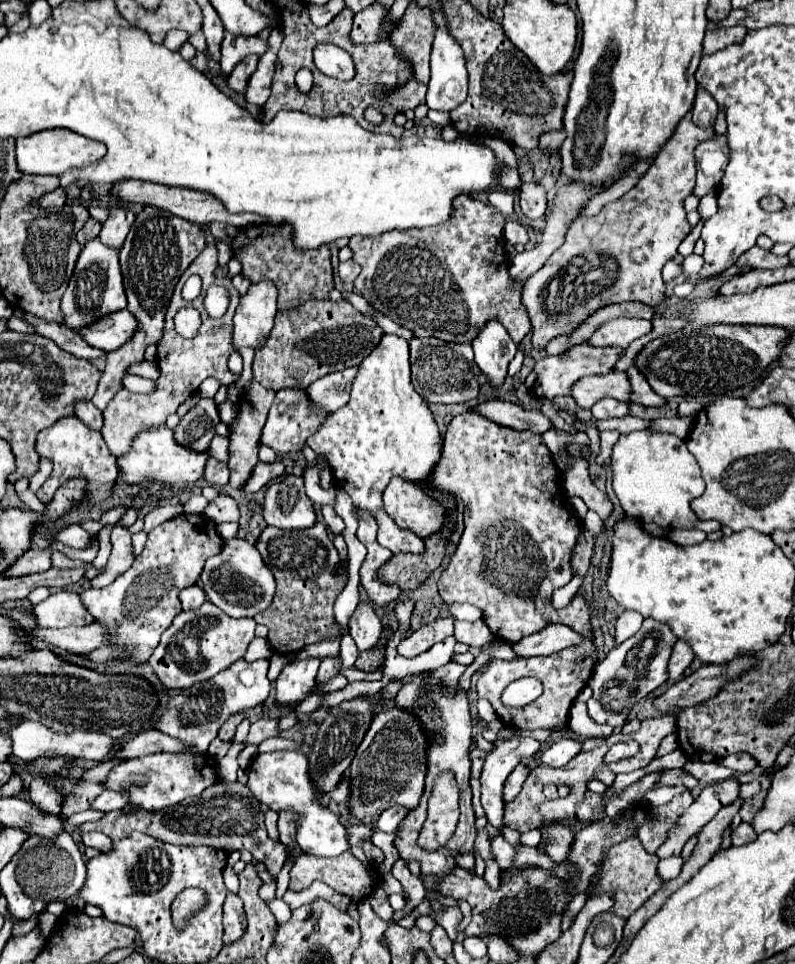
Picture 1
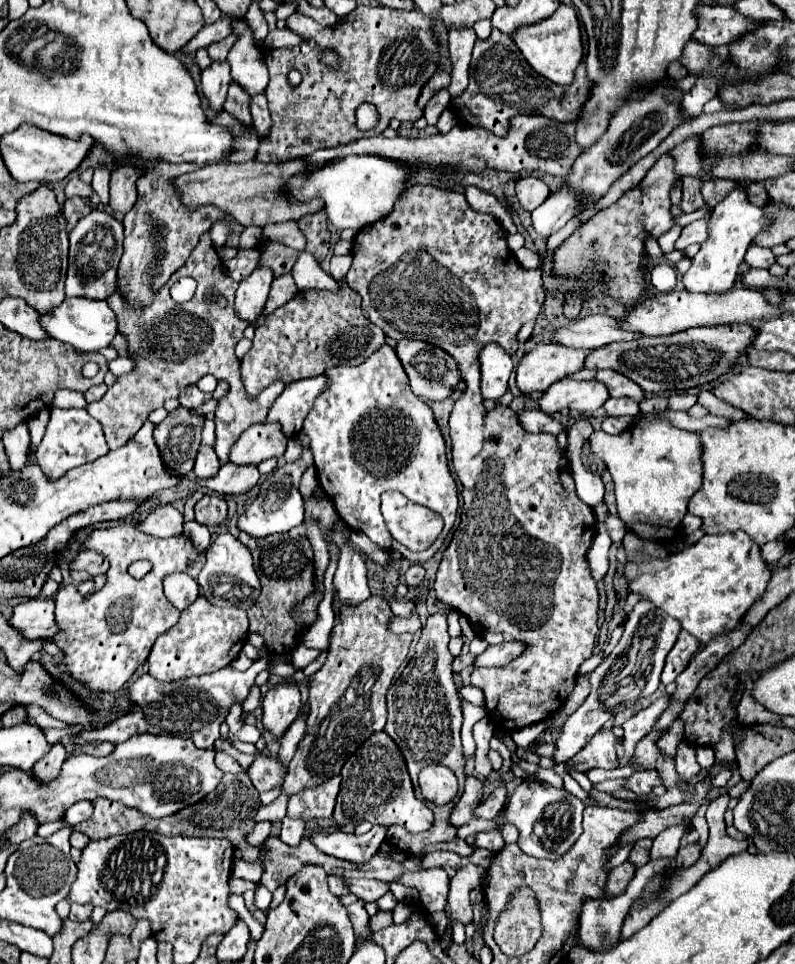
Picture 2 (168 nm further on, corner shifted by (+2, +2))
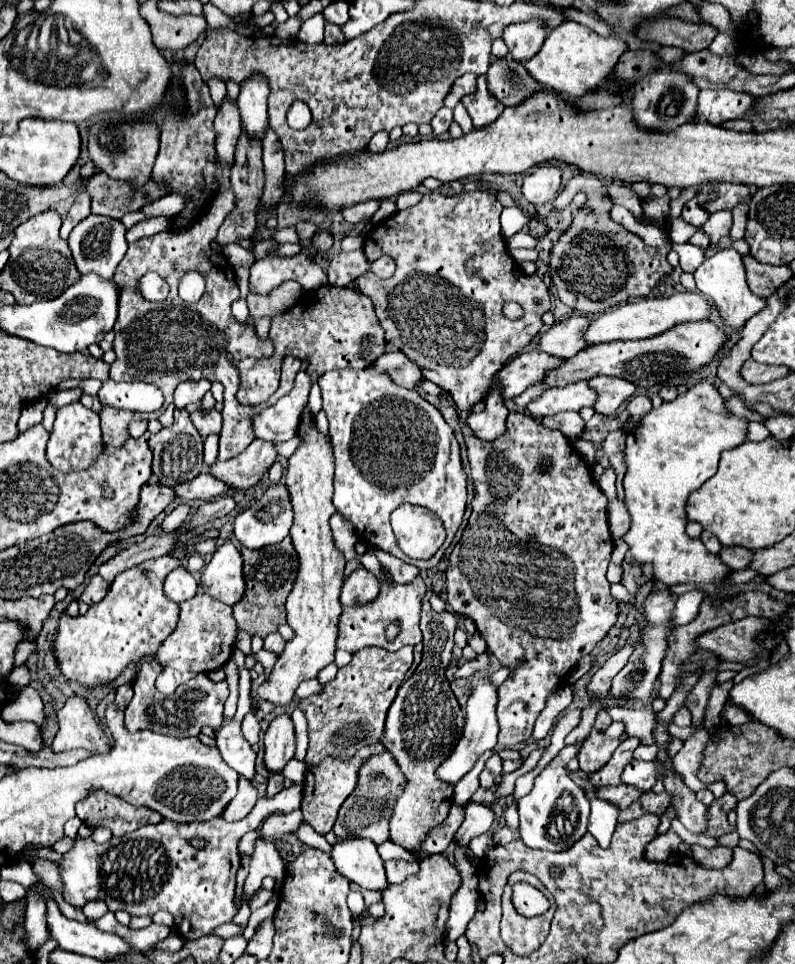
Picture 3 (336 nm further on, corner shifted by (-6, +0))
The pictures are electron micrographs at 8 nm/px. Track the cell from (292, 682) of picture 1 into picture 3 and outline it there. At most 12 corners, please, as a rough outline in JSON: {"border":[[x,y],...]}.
{"border":[[280,713],[264,733],[264,767],[282,773],[294,757],[294,725]]}

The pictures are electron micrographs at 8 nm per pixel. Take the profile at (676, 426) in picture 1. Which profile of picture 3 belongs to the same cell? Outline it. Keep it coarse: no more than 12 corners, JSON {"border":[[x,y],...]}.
{"border":[[738,397],[728,399],[734,415],[750,421],[762,421],[766,417],[746,409]]}

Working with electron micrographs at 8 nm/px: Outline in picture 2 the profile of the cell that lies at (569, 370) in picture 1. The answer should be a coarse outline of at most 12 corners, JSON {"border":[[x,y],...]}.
{"border":[[538,343],[520,361],[516,383],[544,393],[582,371],[588,349]]}

